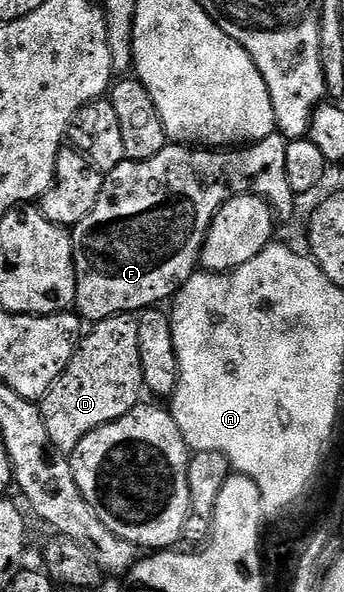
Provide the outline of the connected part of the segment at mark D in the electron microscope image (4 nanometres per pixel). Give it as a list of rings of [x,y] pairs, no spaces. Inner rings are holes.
[[[123,313],[105,321],[95,322],[92,329],[76,347],[76,354],[62,371],[62,375],[48,388],[48,394],[39,402],[40,413],[44,417],[46,429],[50,431],[50,441],[61,454],[71,455],[74,447],[90,431],[117,421],[122,415],[141,404],[140,391],[145,388],[142,355],[139,347],[139,320]]]

